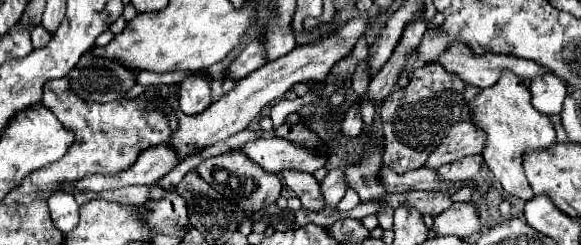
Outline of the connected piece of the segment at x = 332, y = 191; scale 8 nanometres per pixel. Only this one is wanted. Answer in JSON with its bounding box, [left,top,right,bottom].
[321,167,349,207]

